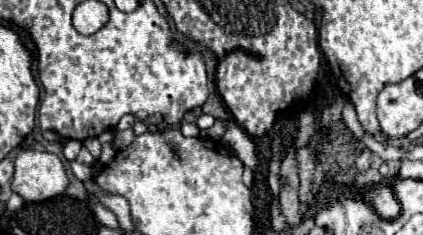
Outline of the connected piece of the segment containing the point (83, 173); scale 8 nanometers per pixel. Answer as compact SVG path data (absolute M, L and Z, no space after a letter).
M76 160L69 161L69 165L73 174L82 182L86 182L92 178L91 167L76 162Z

